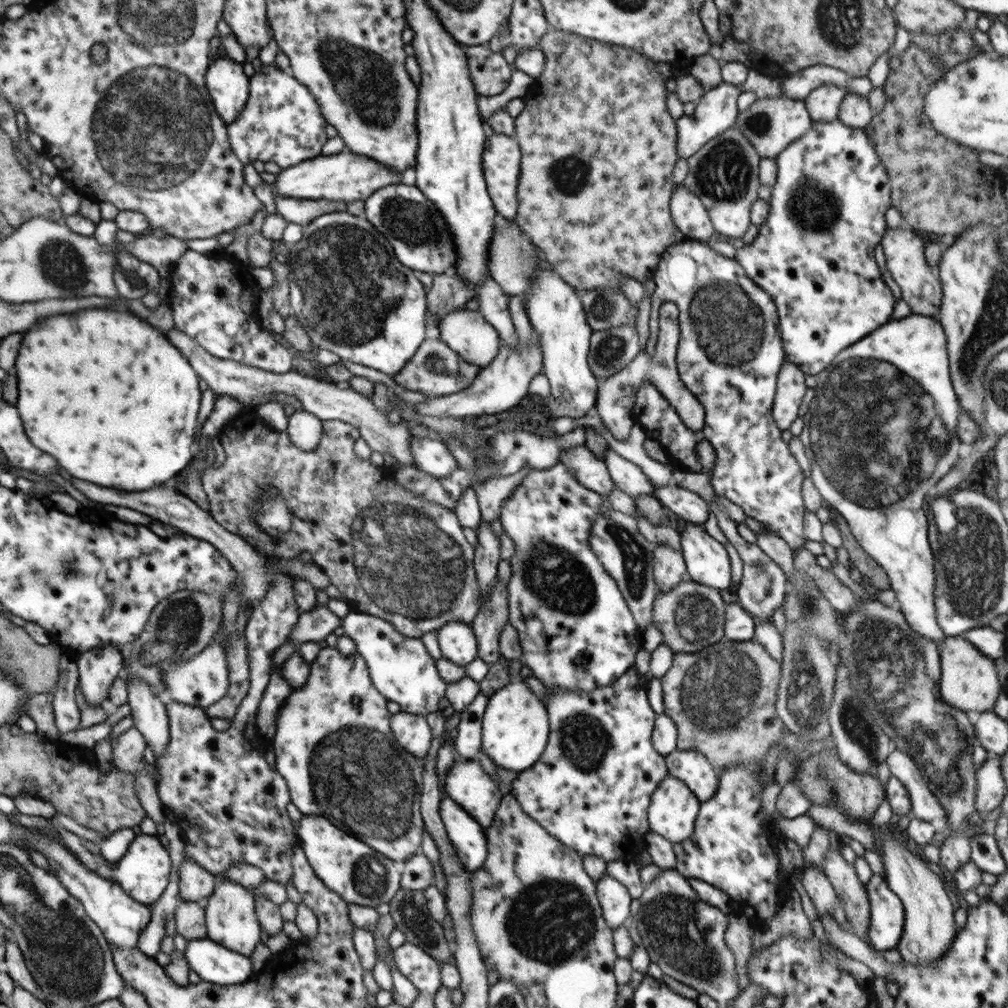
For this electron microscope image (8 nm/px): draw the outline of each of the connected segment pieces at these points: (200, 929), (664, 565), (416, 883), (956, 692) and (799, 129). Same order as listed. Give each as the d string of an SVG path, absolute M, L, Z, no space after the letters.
M182 901L174 913L176 932L188 942L208 936L203 902Z
M659 543L653 552L656 591L670 591L688 579L687 566L680 548Z
M422 852L410 856L404 866L399 884L402 890L423 891L434 884L434 869L428 857Z
M961 635L946 637L939 657L941 658L939 693L943 701L965 713L970 710L980 713L992 711L994 703L1001 693L997 661L982 654Z
M781 95L756 99L748 110L738 114L736 127L742 131L761 158L776 159L791 142L797 141L810 130L812 122L805 101Z

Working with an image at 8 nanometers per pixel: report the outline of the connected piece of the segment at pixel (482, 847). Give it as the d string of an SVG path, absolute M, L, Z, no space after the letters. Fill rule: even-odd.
M447 795L441 800L439 813L461 864L470 871L480 868L488 854L485 828Z

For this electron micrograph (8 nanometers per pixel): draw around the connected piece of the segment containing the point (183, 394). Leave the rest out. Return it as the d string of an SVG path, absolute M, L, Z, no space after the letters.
M92 308L92 310L78 310L76 314L58 314L50 316L38 324L34 324L22 338L18 360L16 360L16 378L18 378L18 410L22 410L22 422L26 422L26 430L30 430L30 438L34 438L34 446L42 446L48 454L58 458L58 464L66 468L74 478L106 486L118 490L148 490L152 486L164 484L168 478L176 476L188 462L192 460L192 444L196 432L196 418L200 406L200 380L196 371L190 366L186 357L174 348L166 336L162 336L156 328L148 322L138 318L130 312L106 310L106 308Z

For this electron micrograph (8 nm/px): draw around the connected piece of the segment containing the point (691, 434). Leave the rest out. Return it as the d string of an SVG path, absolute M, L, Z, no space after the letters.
M685 238L666 248L655 268L652 280L656 289L651 295L650 337L646 353L655 354L659 337L659 310L662 303L674 303L679 310L680 338L677 346L677 369L685 387L705 410L702 430L690 430L668 399L650 381L639 386L631 418L640 424L650 440L657 440L670 460L692 473L703 469L701 446L708 442L714 450L710 484L714 492L743 508L748 519L762 524L763 530L782 538L796 553L807 541L804 535L804 507L801 487L807 481L802 468L789 452L772 416L777 389L777 374L785 363L785 350L779 331L779 316L772 297L750 278L735 259L717 254L708 242Z

